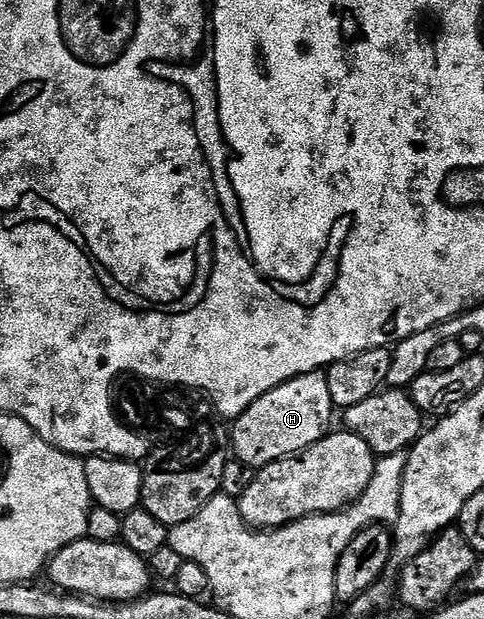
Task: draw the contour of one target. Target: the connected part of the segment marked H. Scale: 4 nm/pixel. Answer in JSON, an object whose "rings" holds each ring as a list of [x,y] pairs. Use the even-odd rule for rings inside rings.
{"rings":[[[318,371],[299,375],[267,391],[267,395],[255,399],[243,415],[236,417],[231,425],[232,456],[255,471],[273,461],[292,457],[330,432],[329,420],[333,413],[335,406],[331,403],[331,391],[327,391],[325,373]]]}

